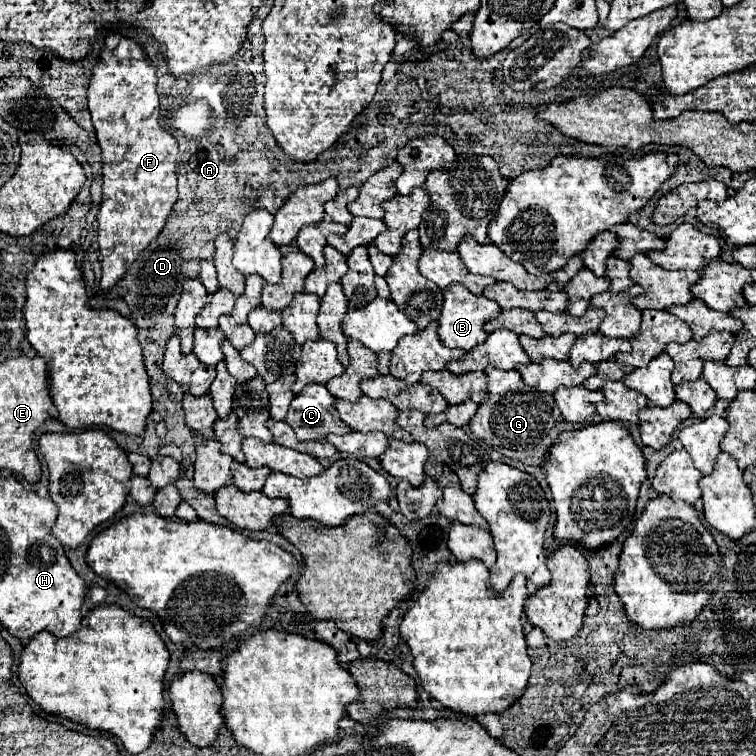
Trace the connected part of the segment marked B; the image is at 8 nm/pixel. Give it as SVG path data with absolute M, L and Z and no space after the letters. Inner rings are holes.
M453 284L449 286L445 292L445 302L443 302L443 310L439 316L439 336L441 342L449 348L461 348L461 350L475 350L479 344L483 344L487 340L487 332L483 330L485 322L489 322L491 318L501 314L501 308L497 302L485 298L485 296L477 296L471 294L465 286L461 284Z

